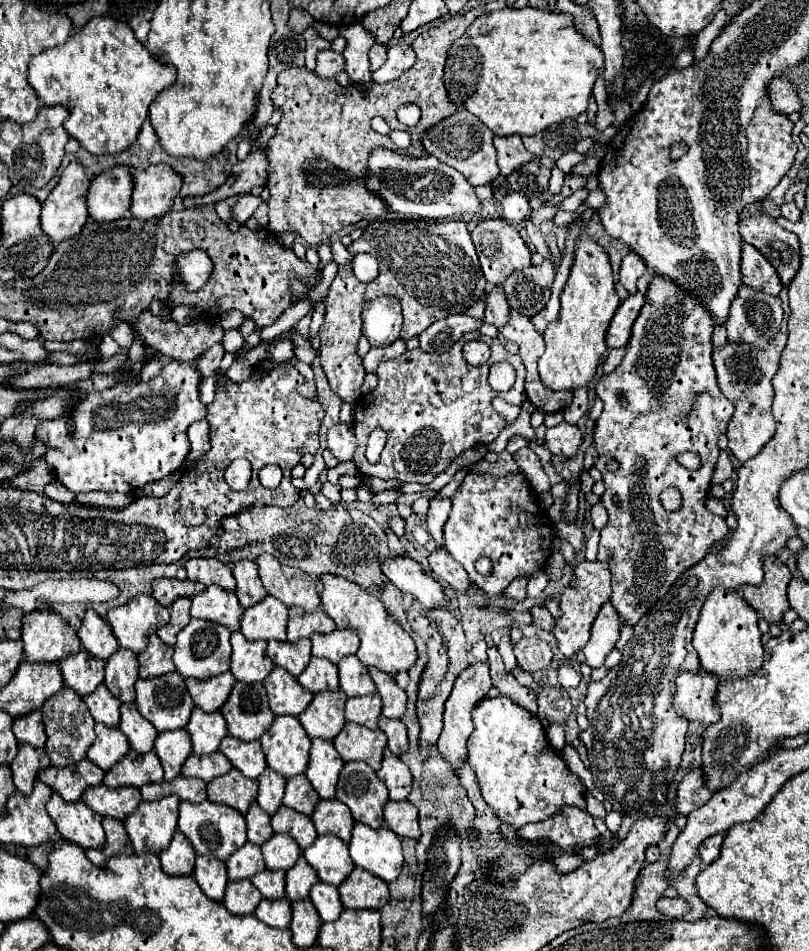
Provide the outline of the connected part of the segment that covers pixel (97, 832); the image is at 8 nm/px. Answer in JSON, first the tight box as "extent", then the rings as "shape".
{"extent":[47,793,105,849],"shape":[[[53,793],[51,801],[47,803],[47,813],[51,815],[59,833],[67,841],[83,849],[105,847],[105,831],[101,825],[103,817],[97,817],[97,813],[93,813],[91,809],[85,809],[81,801],[77,801],[77,805],[69,805],[67,801],[61,801],[57,793]]]}

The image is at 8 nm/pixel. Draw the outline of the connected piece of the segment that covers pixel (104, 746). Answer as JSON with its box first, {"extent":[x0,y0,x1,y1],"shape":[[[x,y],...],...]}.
{"extent":[87,725,129,771],"shape":[[[95,725],[95,729],[97,741],[93,743],[93,749],[89,749],[87,759],[101,767],[103,771],[107,771],[129,753],[129,741],[119,727]]]}

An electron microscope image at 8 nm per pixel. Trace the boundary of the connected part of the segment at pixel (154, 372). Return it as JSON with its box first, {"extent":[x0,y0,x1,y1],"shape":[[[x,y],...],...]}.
{"extent":[141,361,163,381],"shape":[[[149,361],[149,363],[145,363],[143,369],[141,369],[141,379],[143,379],[143,381],[149,381],[149,379],[157,377],[161,371],[163,371],[163,363],[161,363],[161,361]]]}

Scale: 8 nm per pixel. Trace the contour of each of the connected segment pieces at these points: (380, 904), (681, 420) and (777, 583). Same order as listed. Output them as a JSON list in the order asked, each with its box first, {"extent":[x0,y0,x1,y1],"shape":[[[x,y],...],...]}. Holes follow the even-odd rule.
[{"extent":[339,867,389,909],"shape":[[[355,867],[345,883],[339,885],[339,895],[345,909],[383,909],[389,901],[389,887],[383,879]]]},{"extent":[593,277,735,625],"shape":[[[653,277],[649,291],[645,295],[645,305],[633,325],[633,337],[627,345],[627,355],[619,363],[619,367],[603,375],[597,383],[597,397],[603,401],[603,413],[595,423],[593,441],[599,453],[595,467],[601,471],[605,481],[603,507],[609,513],[609,523],[601,531],[599,541],[599,561],[607,561],[613,573],[613,595],[611,605],[617,609],[619,617],[625,625],[635,625],[679,579],[679,575],[701,561],[713,543],[729,537],[729,529],[723,517],[717,517],[705,509],[705,497],[709,493],[711,473],[719,459],[719,437],[727,431],[727,425],[733,417],[735,405],[719,391],[717,377],[713,373],[711,363],[711,333],[713,319],[701,305],[693,305],[689,297],[681,297],[677,285],[661,281],[661,277]],[[617,393],[625,393],[629,405],[621,407],[617,403]],[[693,451],[701,457],[701,467],[697,471],[689,471],[677,463],[677,455]],[[609,459],[617,459],[621,469],[617,473],[609,473],[605,463]],[[665,487],[677,487],[683,495],[683,505],[679,511],[665,511],[659,493]]]},{"extent":[743,557,791,623],"shape":[[[777,557],[765,561],[765,579],[759,587],[745,587],[743,599],[753,607],[767,623],[783,623],[783,613],[789,609],[787,585],[791,581],[791,571]]]}]

